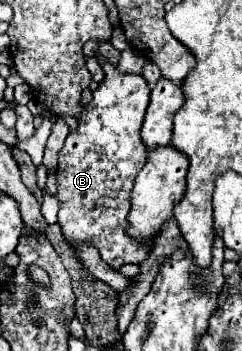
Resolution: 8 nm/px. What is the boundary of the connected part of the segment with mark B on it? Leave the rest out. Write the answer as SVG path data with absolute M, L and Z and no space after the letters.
M98 54L104 80L92 92L92 102L78 118L78 128L68 134L58 162L58 222L64 236L74 244L94 244L110 268L140 264L148 258L150 246L142 246L126 234L130 193L138 170L146 164L146 146L140 140L144 112L150 100L148 82L140 74L122 74Z

